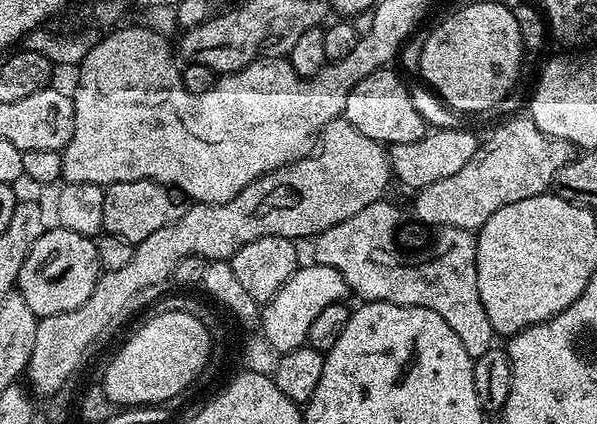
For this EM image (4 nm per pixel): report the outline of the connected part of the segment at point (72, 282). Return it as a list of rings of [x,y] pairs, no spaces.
[[[50,226],[45,234],[36,238],[36,246],[28,250],[28,258],[24,258],[24,266],[20,266],[16,291],[28,302],[28,310],[36,317],[64,314],[88,302],[99,275],[97,243],[84,234]]]

